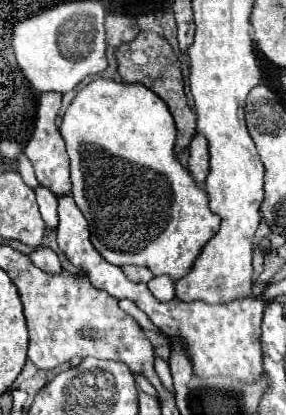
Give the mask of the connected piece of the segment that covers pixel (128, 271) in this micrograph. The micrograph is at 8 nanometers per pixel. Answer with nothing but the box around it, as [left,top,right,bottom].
[123,265,153,283]

